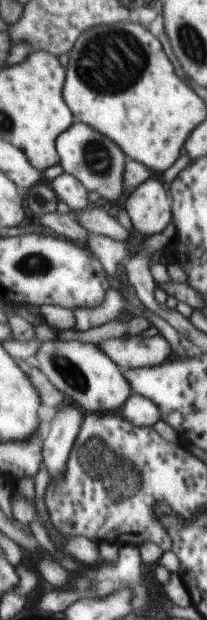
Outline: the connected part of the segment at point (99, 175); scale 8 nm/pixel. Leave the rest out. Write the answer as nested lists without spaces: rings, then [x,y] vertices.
[[[76,121],[58,138],[57,148],[63,172],[75,176],[87,190],[97,192],[101,199],[111,202],[117,202],[123,196],[126,189],[124,187],[126,164],[129,158],[113,139],[104,136],[87,123]]]

